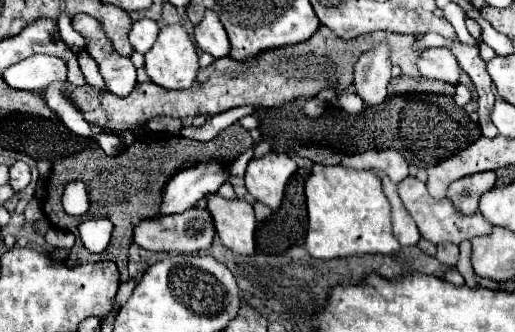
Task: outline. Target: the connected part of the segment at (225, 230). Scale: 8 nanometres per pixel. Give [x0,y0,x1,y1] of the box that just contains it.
[208,194,256,256]

